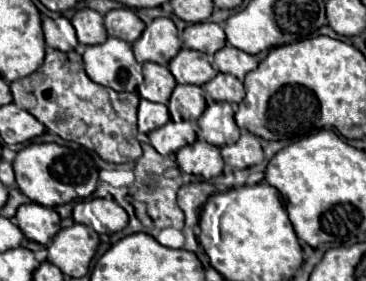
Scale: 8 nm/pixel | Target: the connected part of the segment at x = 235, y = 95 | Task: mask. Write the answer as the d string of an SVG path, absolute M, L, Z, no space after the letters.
M219 72L211 82L207 82L203 86L203 90L213 98L213 100L221 100L221 102L241 102L245 98L245 88L243 82L237 80L231 74L223 74Z

